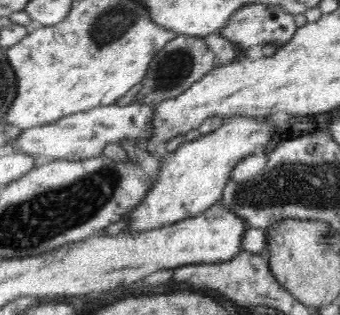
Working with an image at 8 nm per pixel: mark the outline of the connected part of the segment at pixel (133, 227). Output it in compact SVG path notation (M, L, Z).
M260 116L228 117L215 131L185 142L173 153L161 157L157 181L149 187L143 201L121 217L128 224L124 232L143 233L161 229L196 216L218 203L235 165L248 155L262 152L271 143L275 129L275 124L269 124Z

